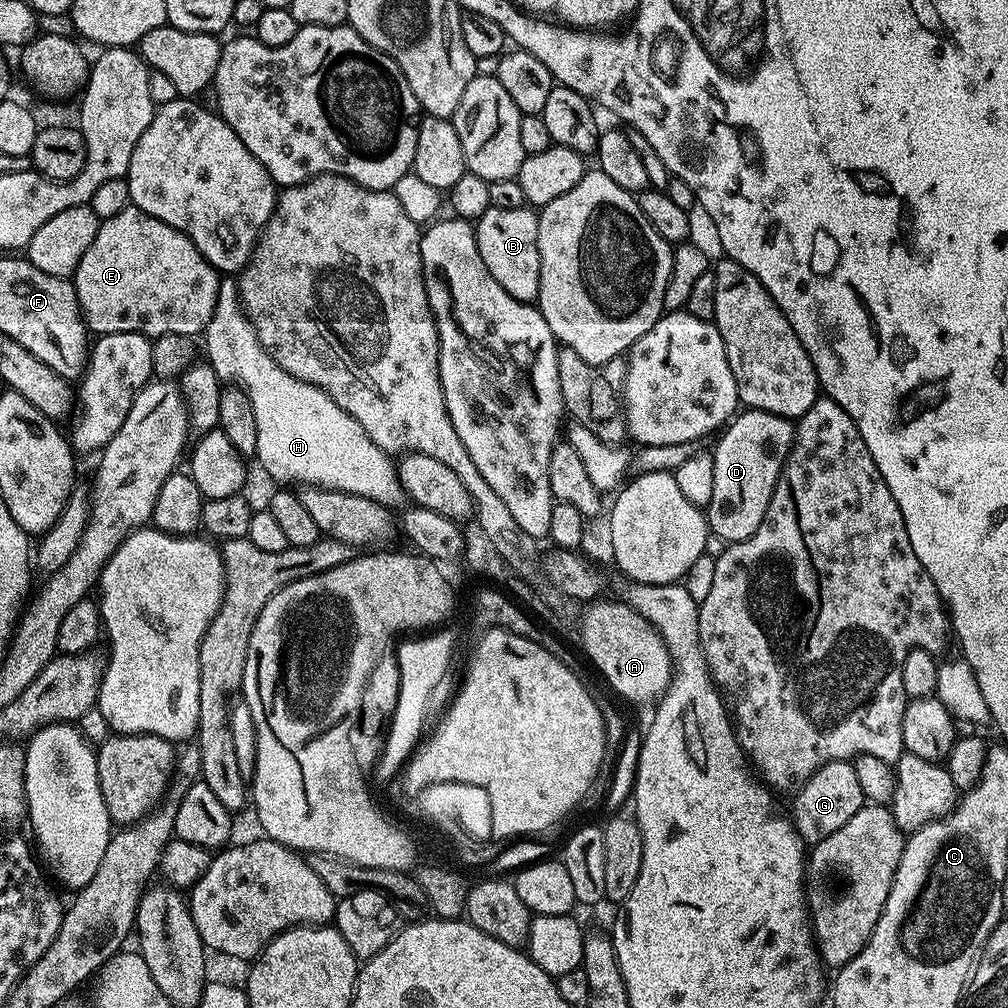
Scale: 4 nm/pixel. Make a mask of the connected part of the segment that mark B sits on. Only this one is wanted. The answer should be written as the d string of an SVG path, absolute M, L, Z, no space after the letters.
M531 207L518 210L488 208L475 221L478 254L490 270L490 278L510 294L510 298L530 304L540 299L540 255L538 254L538 215Z

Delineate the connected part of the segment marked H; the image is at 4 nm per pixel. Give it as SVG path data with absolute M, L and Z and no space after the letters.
M250 346L250 352L244 354L242 362L236 362L234 376L240 379L237 380L239 387L250 398L250 406L254 406L254 422L258 422L255 459L260 460L261 466L280 483L277 485L329 488L334 492L365 496L393 510L403 509L406 489L393 457L383 452L366 434L366 430L362 430L362 426L358 426L358 422L354 422L354 418L350 418L350 414L338 407L321 388L286 374L286 370L282 370L272 356L264 360L265 354L262 350L256 352L256 347Z

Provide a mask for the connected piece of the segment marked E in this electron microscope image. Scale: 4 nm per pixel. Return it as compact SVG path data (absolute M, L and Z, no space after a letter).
M130 206L126 210L114 214L114 218L106 218L100 222L98 234L94 234L94 242L90 242L90 250L82 254L82 262L78 262L74 283L76 285L76 297L80 303L80 310L84 313L84 321L91 333L105 336L106 334L126 334L127 332L137 332L149 338L155 338L162 334L186 334L195 337L203 333L204 328L210 322L210 318L216 309L216 299L220 289L221 273L213 268L212 263L194 246L194 242L186 234L182 234L174 226L146 214L141 208Z

